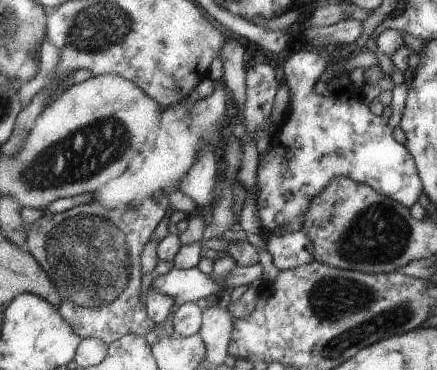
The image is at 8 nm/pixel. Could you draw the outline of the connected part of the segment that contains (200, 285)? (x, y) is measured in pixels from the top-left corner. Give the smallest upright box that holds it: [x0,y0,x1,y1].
[150,266,226,305]

